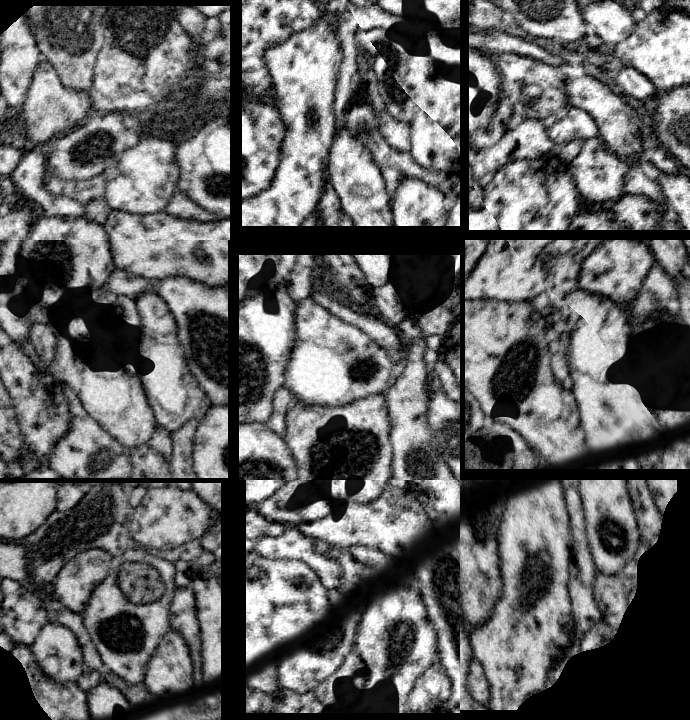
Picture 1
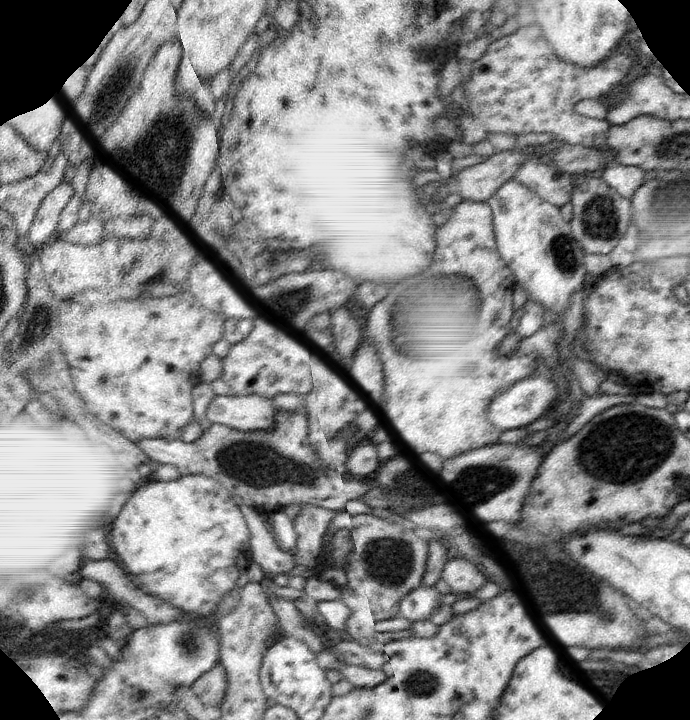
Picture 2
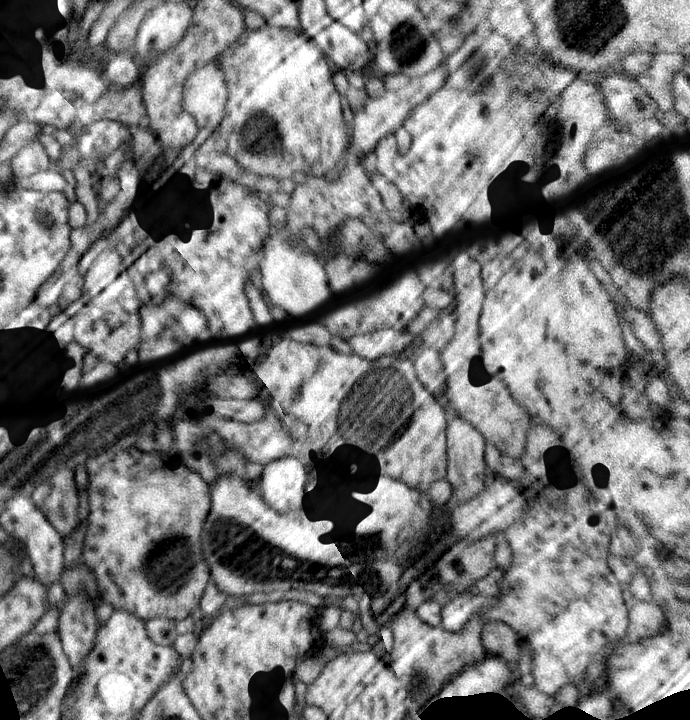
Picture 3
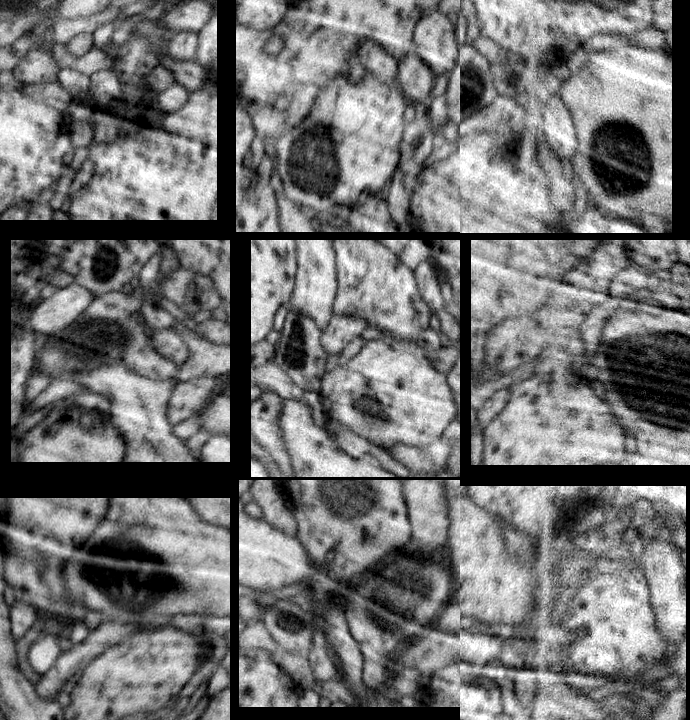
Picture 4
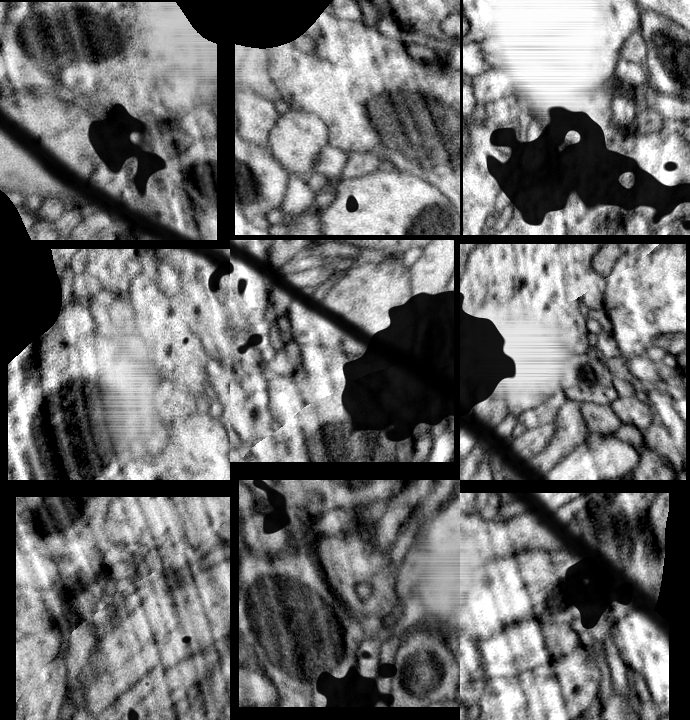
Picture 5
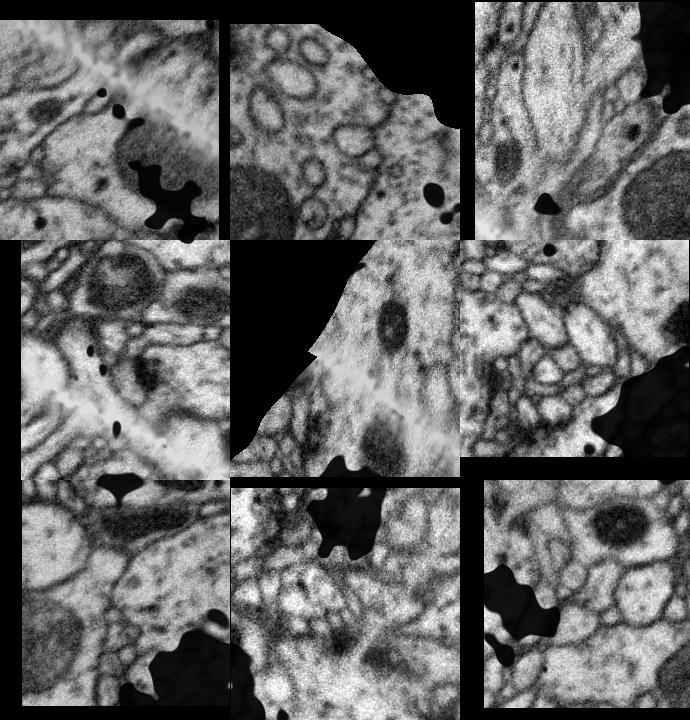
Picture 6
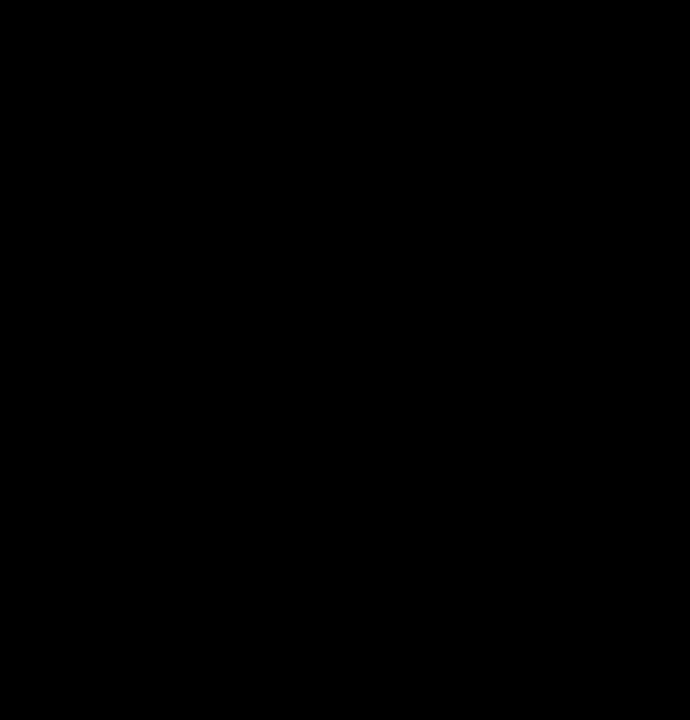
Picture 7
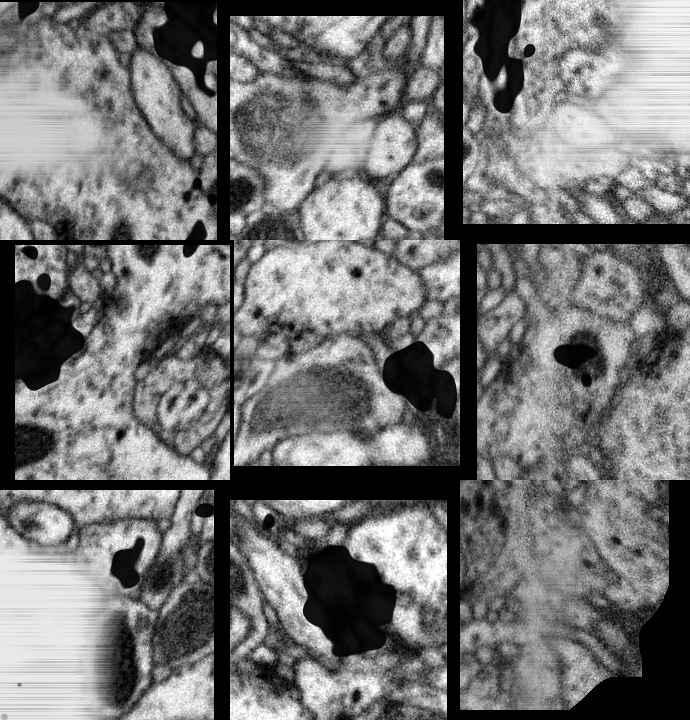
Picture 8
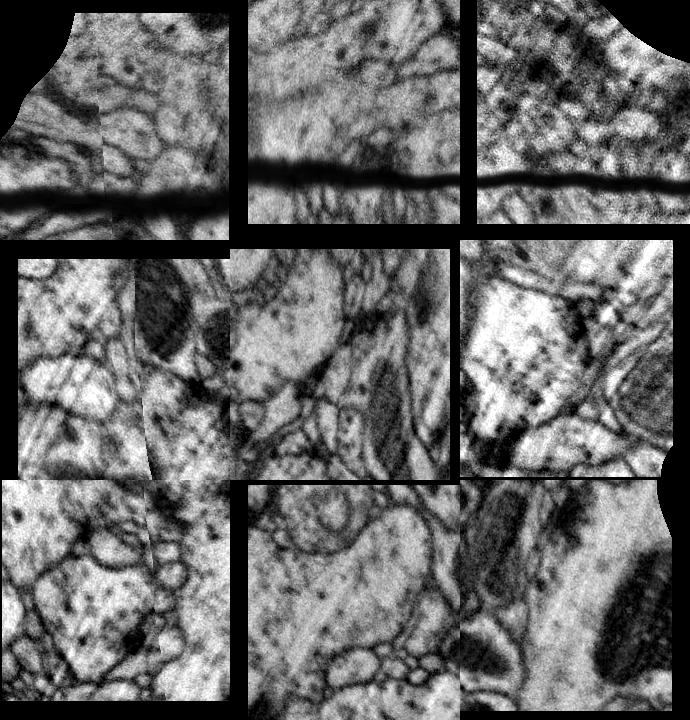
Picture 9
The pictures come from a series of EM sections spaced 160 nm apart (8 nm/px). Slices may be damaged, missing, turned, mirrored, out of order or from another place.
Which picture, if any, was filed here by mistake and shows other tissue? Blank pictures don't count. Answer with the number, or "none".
1

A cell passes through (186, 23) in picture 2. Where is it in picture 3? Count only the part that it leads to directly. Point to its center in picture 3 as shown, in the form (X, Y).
(684, 320)

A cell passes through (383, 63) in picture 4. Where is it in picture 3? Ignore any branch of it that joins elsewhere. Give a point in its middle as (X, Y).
(278, 9)

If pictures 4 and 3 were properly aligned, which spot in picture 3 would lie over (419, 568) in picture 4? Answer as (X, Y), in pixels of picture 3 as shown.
(463, 452)

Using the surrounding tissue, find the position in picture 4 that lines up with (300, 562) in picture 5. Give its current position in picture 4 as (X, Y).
(404, 527)

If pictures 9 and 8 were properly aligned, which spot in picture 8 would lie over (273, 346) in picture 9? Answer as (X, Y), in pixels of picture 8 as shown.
(309, 271)

